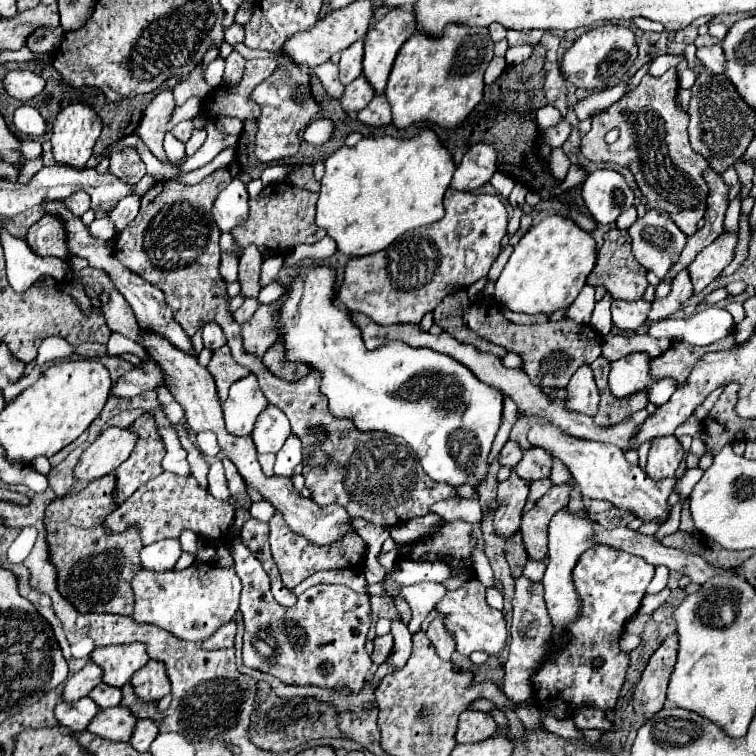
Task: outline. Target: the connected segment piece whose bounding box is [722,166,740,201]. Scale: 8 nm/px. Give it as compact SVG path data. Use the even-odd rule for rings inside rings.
M730 166L726 172L722 174L722 177L724 178L724 181L728 186L730 186L730 192L728 195L729 201L731 201L739 192L740 190L740 182L739 177L734 168Z

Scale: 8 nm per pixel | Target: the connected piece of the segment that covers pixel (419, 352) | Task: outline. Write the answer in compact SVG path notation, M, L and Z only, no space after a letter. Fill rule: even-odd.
M318 266L302 270L292 288L288 288L288 300L280 310L280 336L284 338L286 358L292 362L306 362L322 374L320 390L328 398L328 406L334 416L352 418L356 428L364 432L382 430L402 436L416 452L424 472L436 482L446 482L450 486L468 484L472 488L480 488L488 478L488 454L502 424L504 394L480 382L464 364L458 364L454 358L430 348L410 348L402 340L392 340L390 344L384 344L376 350L364 348L362 334L350 320L348 312L332 304L332 286L334 270ZM450 384L458 384L458 394L450 394L440 400L436 396L436 388L432 386L444 388Z

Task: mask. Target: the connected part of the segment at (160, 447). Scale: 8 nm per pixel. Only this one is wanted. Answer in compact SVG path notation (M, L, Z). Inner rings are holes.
M142 414L132 426L140 440L132 450L130 458L114 470L116 474L116 504L122 504L128 496L136 492L138 486L156 478L162 472L162 458L166 454L166 446L156 428L156 420L152 414Z

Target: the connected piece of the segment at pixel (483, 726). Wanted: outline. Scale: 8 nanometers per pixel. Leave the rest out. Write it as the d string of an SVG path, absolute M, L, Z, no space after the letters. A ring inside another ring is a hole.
M466 710L460 716L456 740L458 742L478 742L488 736L494 736L498 730L494 718L490 712L480 710Z

